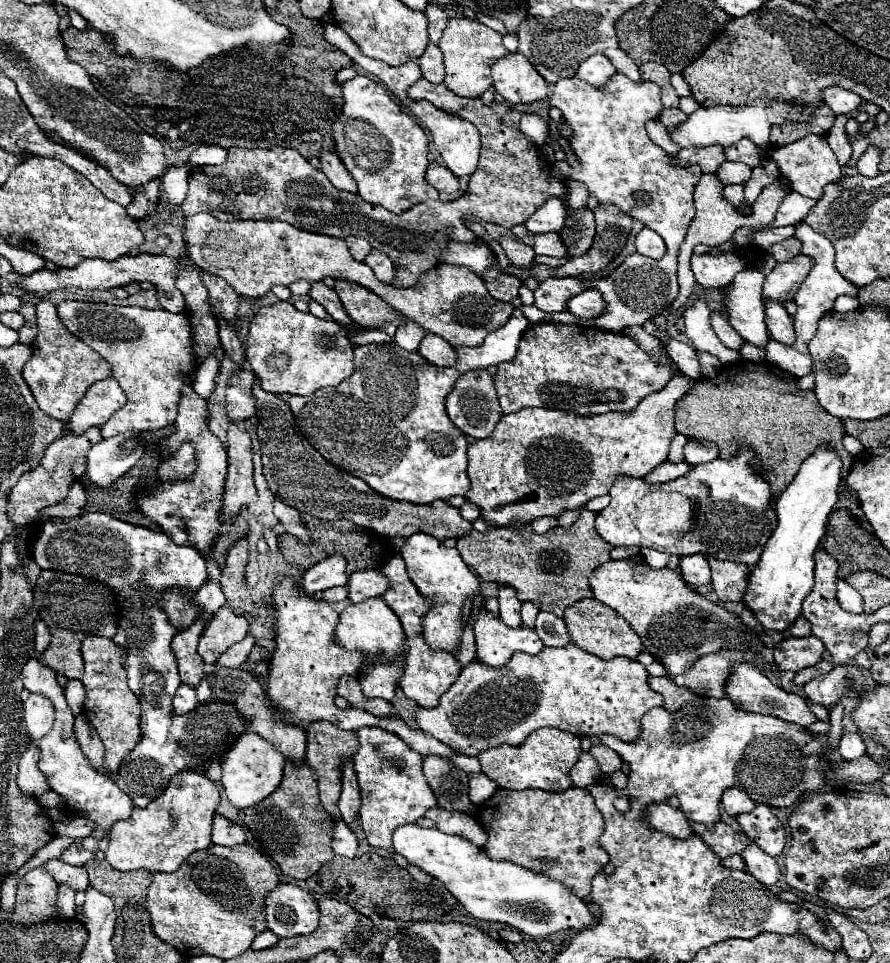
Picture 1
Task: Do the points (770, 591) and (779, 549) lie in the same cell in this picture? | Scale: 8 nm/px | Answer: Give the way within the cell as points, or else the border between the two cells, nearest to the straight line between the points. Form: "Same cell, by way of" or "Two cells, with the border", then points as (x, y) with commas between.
Same cell, by way of (771, 590)

